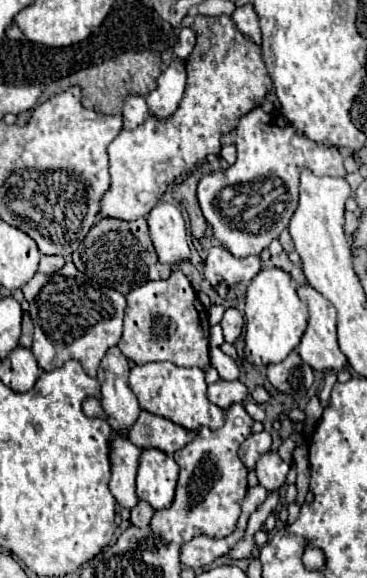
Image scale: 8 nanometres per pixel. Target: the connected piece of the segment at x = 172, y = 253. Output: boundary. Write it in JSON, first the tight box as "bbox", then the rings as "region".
{"bbox":[146,202,190,264],"region":[[[158,202],[150,210],[146,220],[160,262],[174,264],[178,260],[190,258],[190,248],[186,242],[186,226],[180,208],[168,202]]]}

